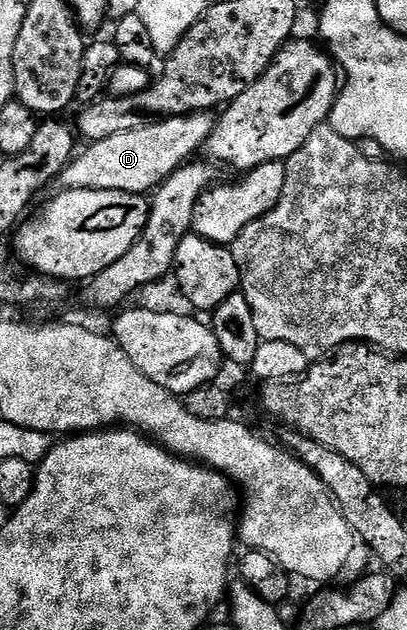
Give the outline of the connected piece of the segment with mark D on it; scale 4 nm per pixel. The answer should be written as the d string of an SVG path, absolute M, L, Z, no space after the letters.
M213 113L185 114L179 118L169 118L163 122L154 122L151 126L136 128L136 132L124 132L117 136L108 136L108 140L89 143L86 151L79 153L64 168L60 179L62 190L119 190L133 194L149 195L162 185L163 180L172 176L187 162L195 157L194 154L205 147L208 136L213 132L216 118Z

